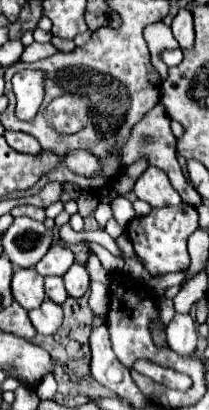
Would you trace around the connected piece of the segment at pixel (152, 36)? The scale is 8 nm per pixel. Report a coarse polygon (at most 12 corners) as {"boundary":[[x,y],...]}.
{"boundary":[[164,22],[148,26],[144,38],[152,64],[164,82],[168,66],[160,60],[164,48],[178,48],[171,27]]}

